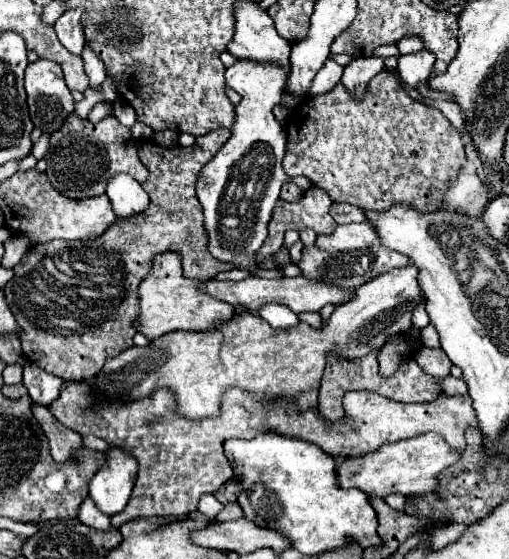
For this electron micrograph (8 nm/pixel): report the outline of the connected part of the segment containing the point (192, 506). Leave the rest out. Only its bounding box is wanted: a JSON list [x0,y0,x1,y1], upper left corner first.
[48,381,480,527]

